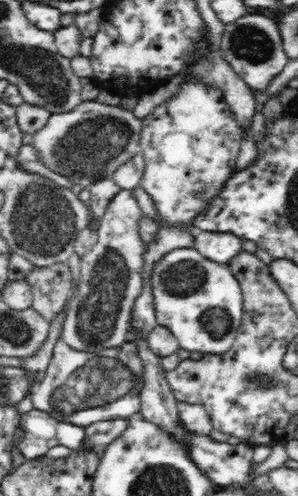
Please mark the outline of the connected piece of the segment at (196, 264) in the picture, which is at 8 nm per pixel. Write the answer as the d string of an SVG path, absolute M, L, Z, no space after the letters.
M195 247L173 248L171 252L164 253L161 260L156 261L148 277L148 286L152 288L157 324L168 328L175 335L180 348L205 355L223 354L233 346L242 324L243 292L228 264L219 264L205 258Z

